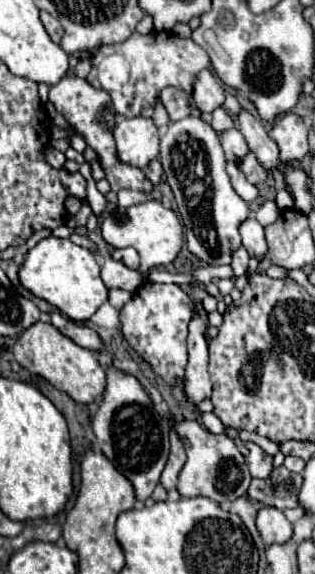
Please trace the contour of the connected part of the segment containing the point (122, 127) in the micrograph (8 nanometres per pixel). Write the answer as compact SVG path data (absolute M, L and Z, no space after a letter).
M118 117L114 125L116 153L122 163L144 169L148 161L158 157L158 131L152 119Z

